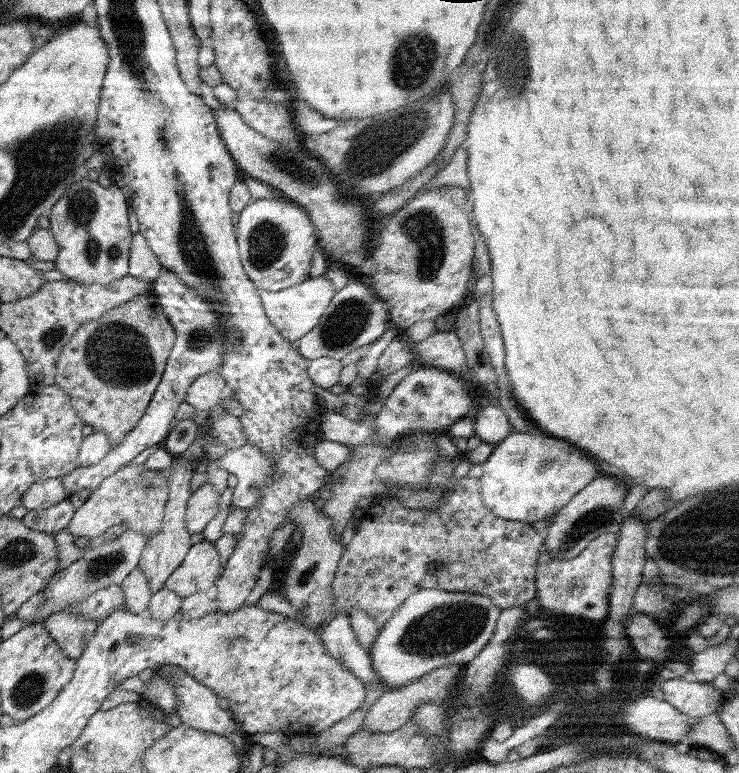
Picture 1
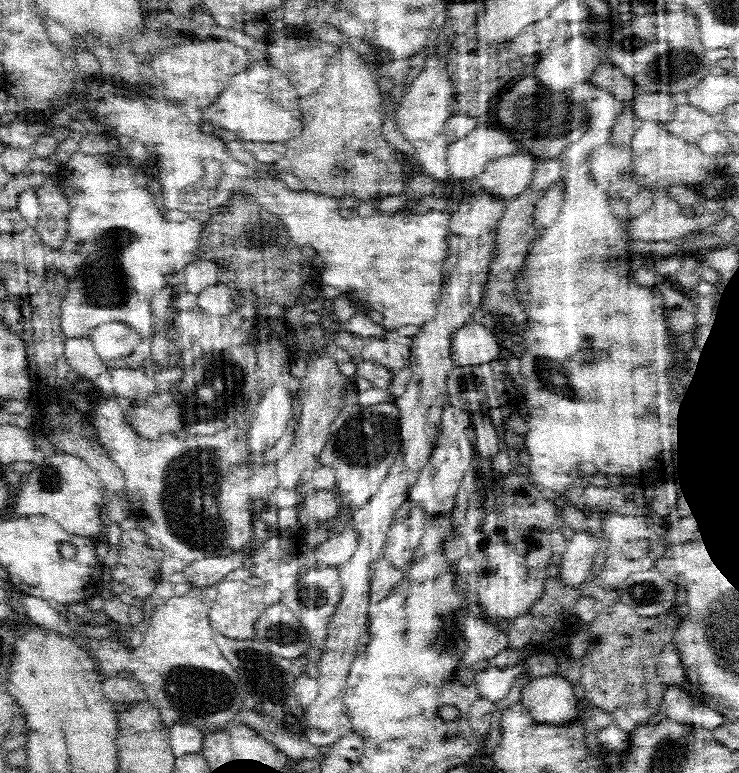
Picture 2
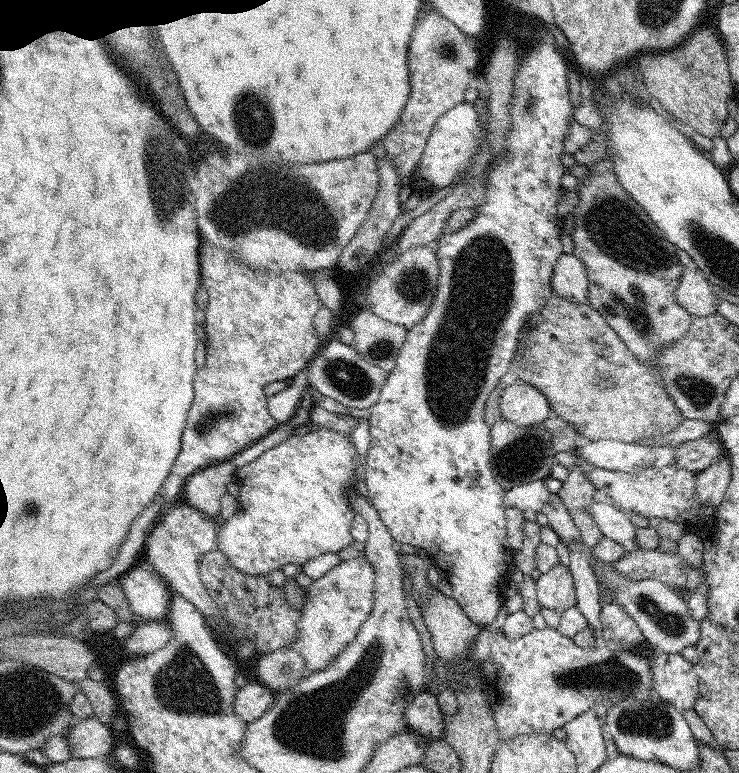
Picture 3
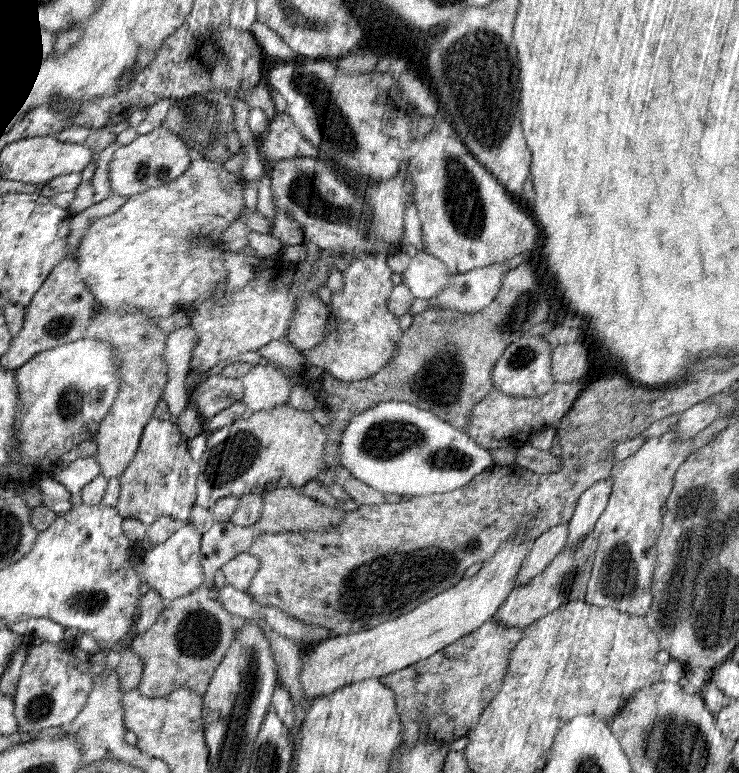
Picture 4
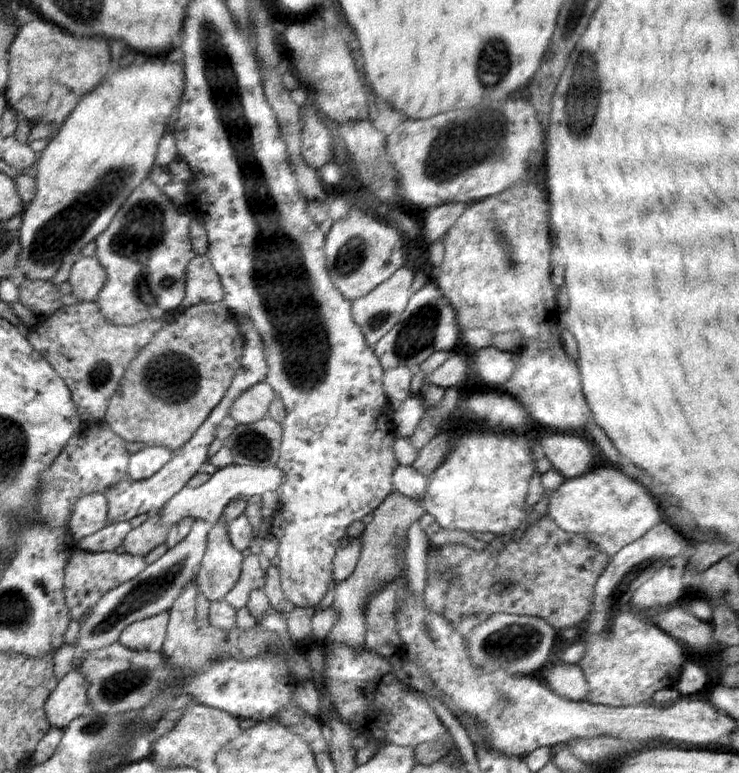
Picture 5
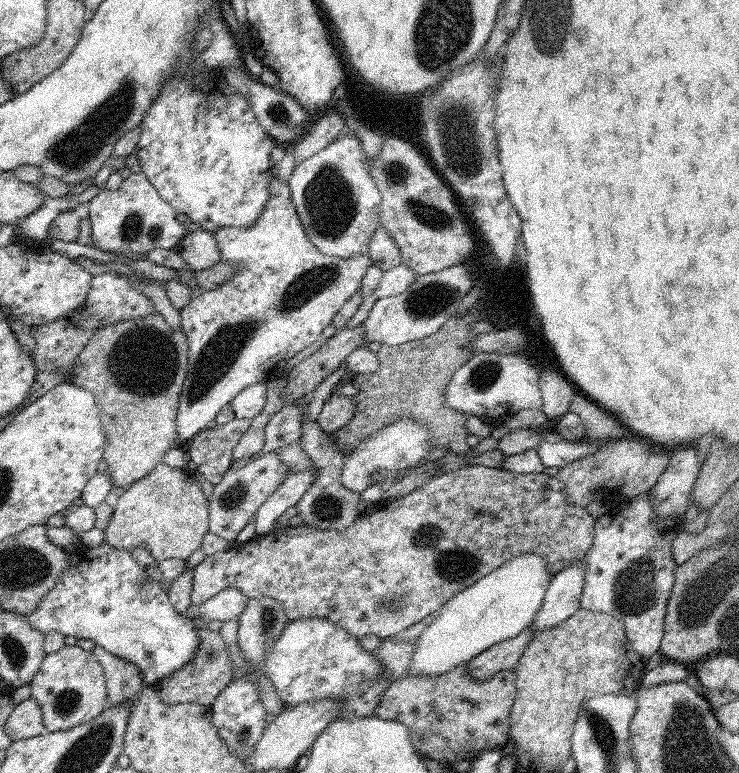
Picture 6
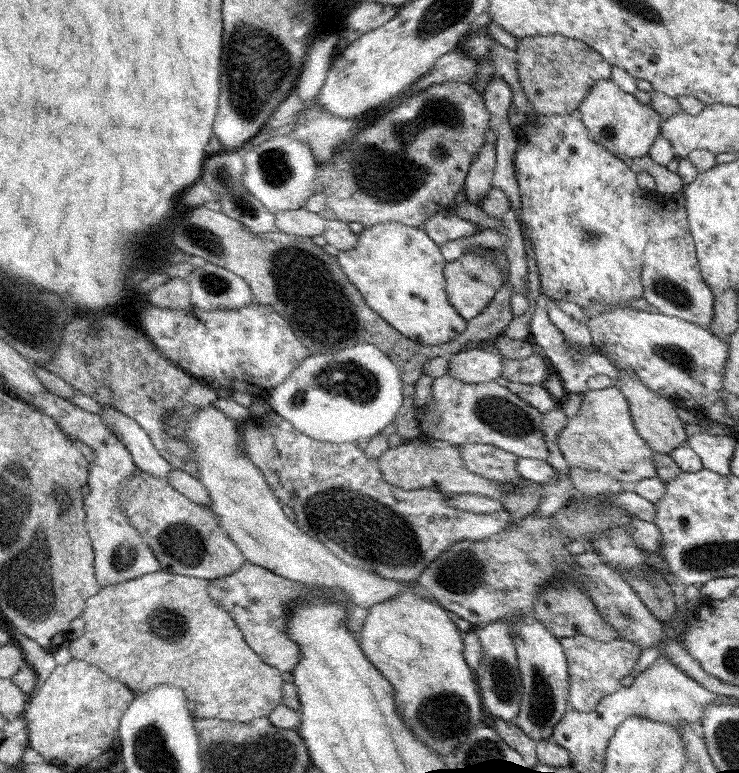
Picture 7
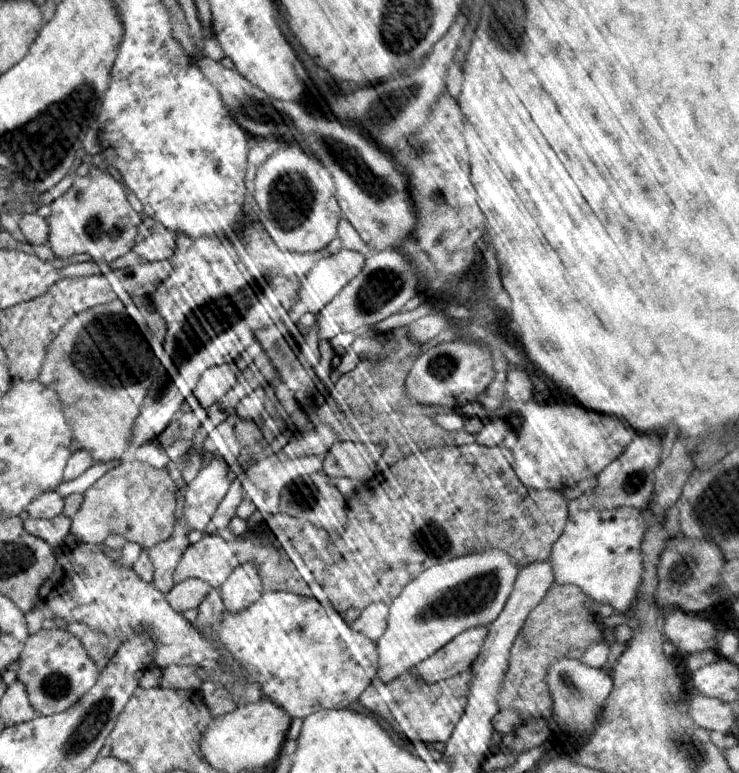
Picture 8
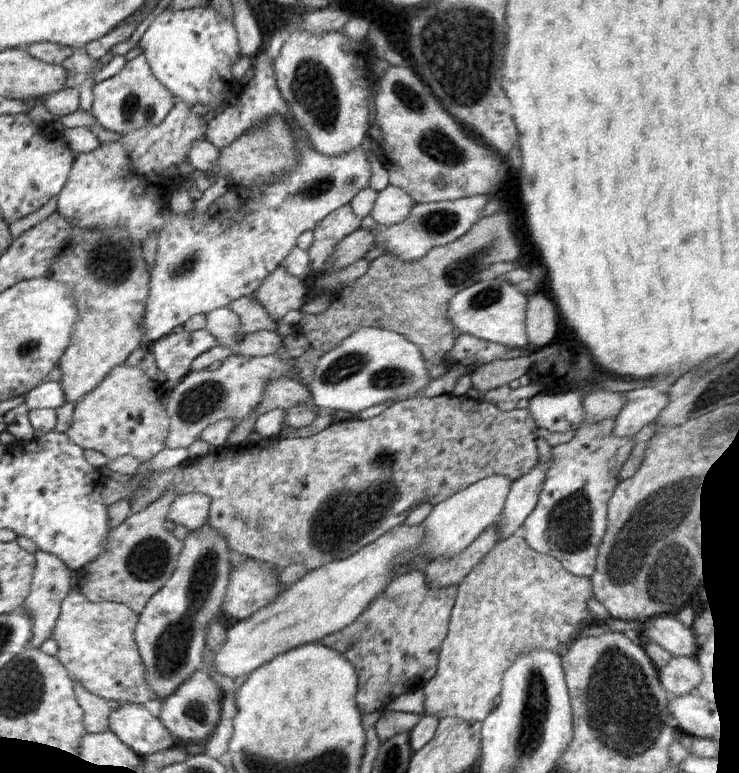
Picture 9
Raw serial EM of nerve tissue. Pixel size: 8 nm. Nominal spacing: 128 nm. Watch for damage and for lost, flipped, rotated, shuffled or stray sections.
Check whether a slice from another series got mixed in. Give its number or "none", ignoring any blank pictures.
2

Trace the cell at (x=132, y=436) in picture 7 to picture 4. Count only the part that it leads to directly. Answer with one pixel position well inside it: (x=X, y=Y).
(x=594, y=501)

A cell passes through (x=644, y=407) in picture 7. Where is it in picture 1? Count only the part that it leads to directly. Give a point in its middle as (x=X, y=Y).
(x=112, y=368)

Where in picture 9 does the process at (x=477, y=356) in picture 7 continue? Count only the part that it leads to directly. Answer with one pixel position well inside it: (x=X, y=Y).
(x=222, y=323)

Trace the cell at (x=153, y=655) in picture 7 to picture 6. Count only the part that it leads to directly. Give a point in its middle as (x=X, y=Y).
(x=587, y=656)

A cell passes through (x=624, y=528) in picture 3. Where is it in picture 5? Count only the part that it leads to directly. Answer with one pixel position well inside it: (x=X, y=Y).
(x=207, y=502)

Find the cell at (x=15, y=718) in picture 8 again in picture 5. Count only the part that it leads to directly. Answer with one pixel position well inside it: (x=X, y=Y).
(x=69, y=701)

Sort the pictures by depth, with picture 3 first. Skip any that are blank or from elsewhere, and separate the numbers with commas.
3, 5, 1, 8, 6, 9, 4, 7

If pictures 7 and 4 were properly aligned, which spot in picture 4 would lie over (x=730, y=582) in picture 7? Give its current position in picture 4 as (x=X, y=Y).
(x=48, y=633)

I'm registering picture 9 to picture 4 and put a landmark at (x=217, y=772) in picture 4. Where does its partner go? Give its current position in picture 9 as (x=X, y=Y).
(x=143, y=697)

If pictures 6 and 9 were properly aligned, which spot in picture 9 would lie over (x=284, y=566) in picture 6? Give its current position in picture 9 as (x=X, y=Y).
(x=238, y=477)

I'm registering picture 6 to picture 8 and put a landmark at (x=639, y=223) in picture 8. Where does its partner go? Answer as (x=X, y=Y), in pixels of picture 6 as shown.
(x=675, y=252)

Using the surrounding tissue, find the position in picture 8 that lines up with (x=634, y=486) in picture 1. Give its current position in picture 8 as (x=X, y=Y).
(x=657, y=459)

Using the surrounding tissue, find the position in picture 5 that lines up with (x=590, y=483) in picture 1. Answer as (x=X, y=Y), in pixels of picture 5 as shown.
(x=678, y=511)

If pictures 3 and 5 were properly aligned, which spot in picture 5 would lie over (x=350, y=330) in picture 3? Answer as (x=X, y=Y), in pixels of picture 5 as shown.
(x=406, y=290)

